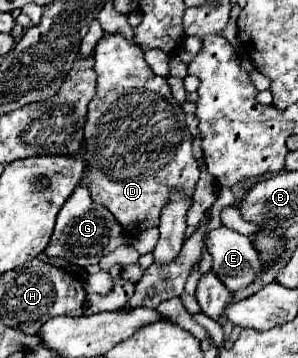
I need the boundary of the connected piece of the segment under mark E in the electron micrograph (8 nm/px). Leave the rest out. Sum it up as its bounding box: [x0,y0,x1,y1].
[206,226,262,292]

